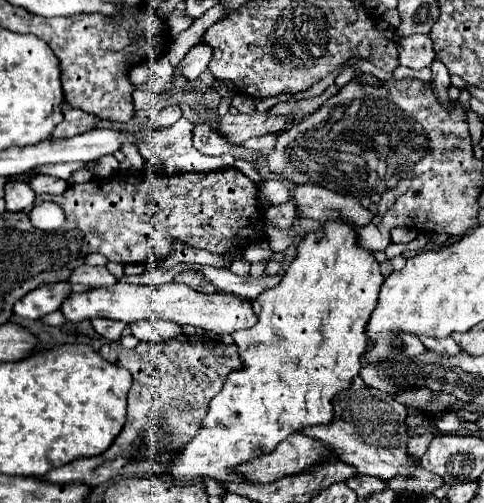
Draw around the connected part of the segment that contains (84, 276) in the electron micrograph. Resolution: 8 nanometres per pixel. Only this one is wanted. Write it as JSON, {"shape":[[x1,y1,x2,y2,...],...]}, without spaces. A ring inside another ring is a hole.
{"shape":[[79,266,73,270,69,282,79,282,85,286,111,286,117,282,117,278,105,268,105,266]]}

